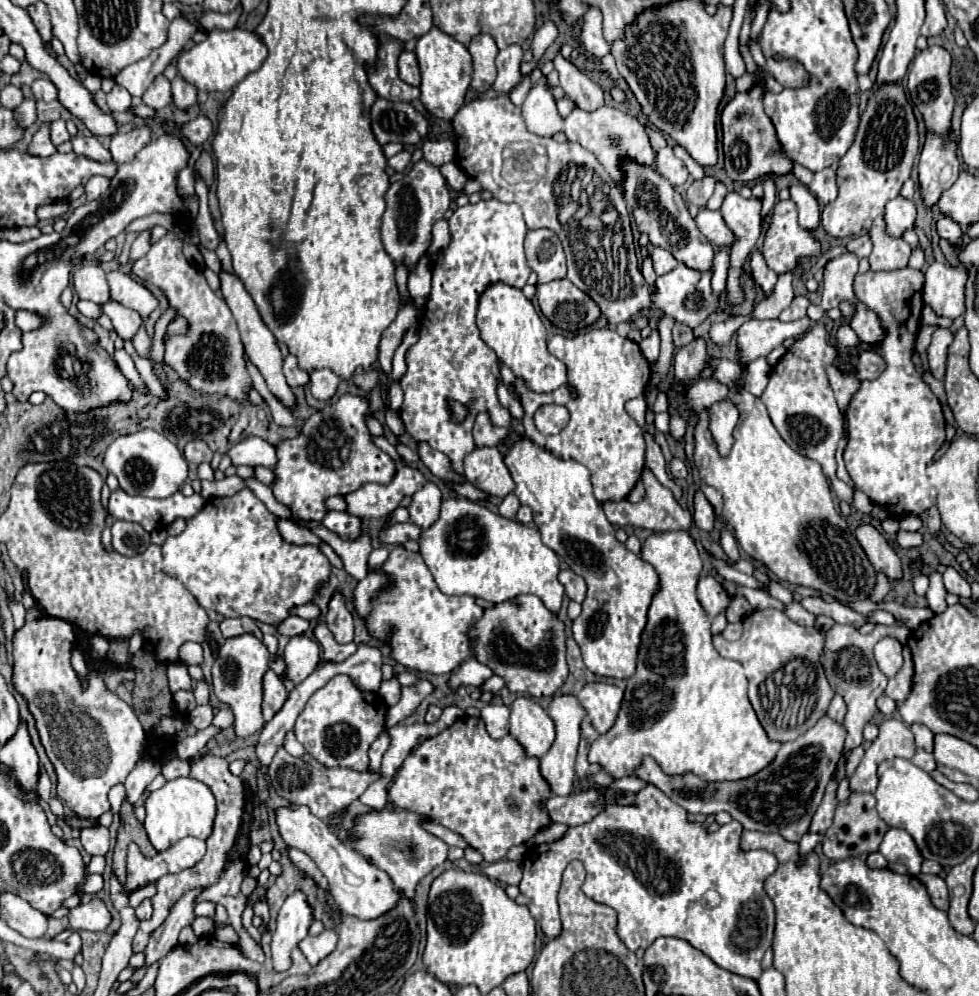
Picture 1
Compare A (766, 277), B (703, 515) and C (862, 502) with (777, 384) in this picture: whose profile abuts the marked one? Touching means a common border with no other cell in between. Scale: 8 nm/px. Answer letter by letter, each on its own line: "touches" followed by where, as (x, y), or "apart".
A: apart
B: apart
C: touches (853, 494)

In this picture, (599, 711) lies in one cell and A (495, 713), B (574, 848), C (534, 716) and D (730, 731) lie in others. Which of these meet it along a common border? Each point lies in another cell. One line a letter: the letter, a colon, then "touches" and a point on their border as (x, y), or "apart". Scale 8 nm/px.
A: apart
B: apart
C: apart
D: touches (616, 715)

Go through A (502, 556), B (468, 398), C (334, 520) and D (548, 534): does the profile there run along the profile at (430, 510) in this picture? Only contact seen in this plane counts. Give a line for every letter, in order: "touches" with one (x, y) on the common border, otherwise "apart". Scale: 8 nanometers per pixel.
A: touches (437, 518)
B: apart
C: apart
D: apart

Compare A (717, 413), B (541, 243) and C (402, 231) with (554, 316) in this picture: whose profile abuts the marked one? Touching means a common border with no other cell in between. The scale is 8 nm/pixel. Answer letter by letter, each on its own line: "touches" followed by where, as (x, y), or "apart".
A: apart
B: touches (551, 280)
C: apart

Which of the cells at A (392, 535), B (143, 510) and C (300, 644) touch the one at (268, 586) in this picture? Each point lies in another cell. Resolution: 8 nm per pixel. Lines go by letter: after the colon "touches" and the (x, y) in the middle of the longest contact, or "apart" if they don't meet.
A: apart
B: touches (198, 512)
C: apart

